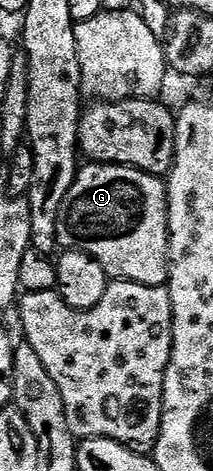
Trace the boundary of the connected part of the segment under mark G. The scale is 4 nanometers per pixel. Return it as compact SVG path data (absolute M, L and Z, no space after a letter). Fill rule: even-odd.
M83 164L60 203L58 239L63 246L92 255L96 263L104 267L107 278L145 285L166 285L170 264L170 228L165 180L153 173L145 173L143 169L134 169L131 165Z

